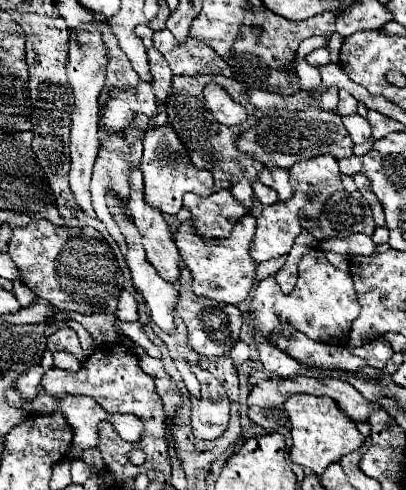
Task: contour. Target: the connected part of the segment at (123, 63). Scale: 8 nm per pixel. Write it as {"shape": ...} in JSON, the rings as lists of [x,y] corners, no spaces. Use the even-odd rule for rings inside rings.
{"shape":[[[104,28],[104,42],[110,50],[110,64],[108,64],[108,80],[106,80],[106,86],[102,90],[102,96],[100,96],[100,106],[104,106],[106,98],[108,98],[108,92],[110,88],[124,88],[126,84],[132,86],[132,84],[138,84],[138,74],[134,72],[134,68],[130,66],[130,60],[126,58],[126,54],[122,54],[120,46],[118,46],[118,40],[116,36],[112,34],[112,30]]]}

